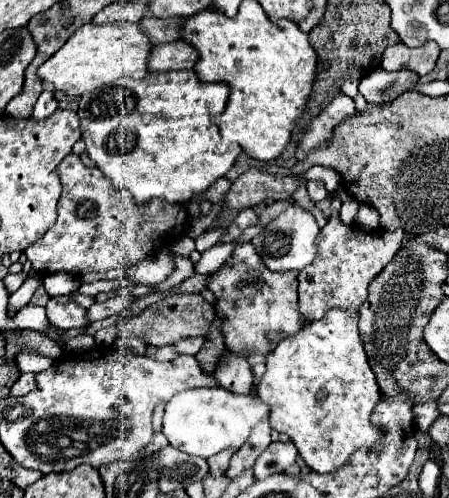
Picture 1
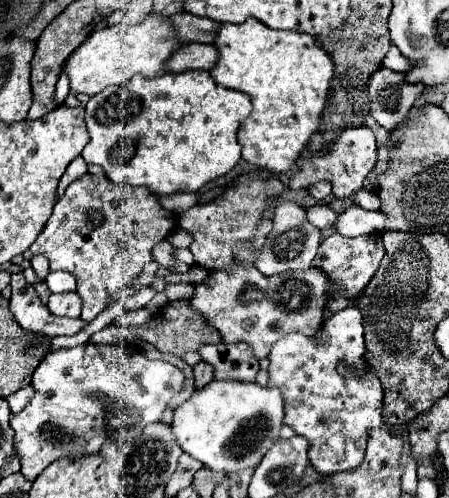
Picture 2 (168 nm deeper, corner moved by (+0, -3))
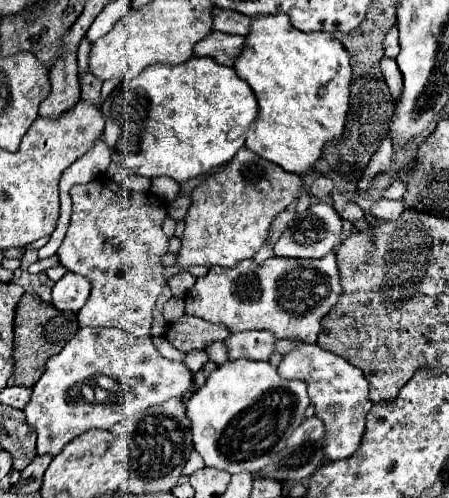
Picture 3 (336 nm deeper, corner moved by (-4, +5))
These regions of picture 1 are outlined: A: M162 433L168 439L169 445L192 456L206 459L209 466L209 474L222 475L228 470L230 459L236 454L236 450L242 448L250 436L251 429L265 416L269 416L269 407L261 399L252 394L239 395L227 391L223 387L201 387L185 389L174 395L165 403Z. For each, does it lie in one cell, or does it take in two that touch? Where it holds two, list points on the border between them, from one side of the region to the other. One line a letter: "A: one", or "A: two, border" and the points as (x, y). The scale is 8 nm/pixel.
A: two, border (235, 450), (232, 447), (225, 448), (206, 459)

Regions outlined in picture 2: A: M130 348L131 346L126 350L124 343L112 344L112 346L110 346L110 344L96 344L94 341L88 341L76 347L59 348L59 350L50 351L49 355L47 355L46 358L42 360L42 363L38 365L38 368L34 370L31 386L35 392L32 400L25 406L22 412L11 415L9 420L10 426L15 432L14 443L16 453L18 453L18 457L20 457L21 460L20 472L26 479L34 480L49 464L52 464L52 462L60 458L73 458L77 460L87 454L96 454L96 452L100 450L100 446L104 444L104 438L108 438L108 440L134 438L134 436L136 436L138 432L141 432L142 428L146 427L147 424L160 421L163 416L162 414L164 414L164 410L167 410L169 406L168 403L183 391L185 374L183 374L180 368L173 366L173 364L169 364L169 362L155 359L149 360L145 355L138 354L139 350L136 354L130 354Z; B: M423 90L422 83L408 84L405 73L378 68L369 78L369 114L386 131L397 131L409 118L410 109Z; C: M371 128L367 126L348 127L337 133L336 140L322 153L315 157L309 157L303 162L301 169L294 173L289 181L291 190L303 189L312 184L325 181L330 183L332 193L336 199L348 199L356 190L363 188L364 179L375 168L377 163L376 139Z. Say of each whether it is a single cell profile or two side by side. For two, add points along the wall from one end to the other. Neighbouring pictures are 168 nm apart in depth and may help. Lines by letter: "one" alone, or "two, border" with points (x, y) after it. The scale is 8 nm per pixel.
A: one
B: one
C: one

